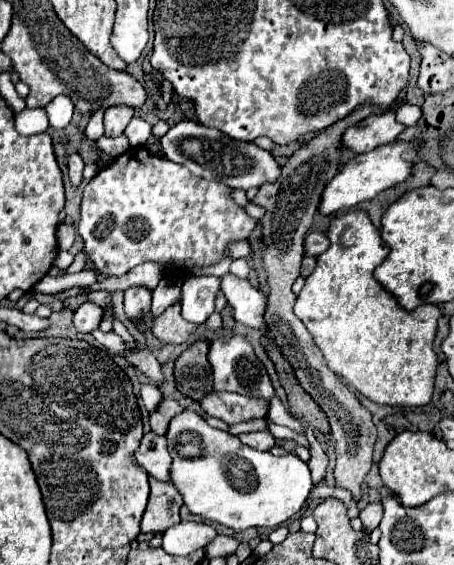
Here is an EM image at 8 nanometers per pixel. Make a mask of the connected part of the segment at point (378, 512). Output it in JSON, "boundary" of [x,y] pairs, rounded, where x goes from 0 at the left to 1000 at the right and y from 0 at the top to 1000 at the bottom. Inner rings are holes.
{"boundary":[[[811,890],[811,894],[793,904],[793,919],[797,919],[806,940],[828,936],[833,926],[837,926],[837,919],[841,919],[841,890]]]}

